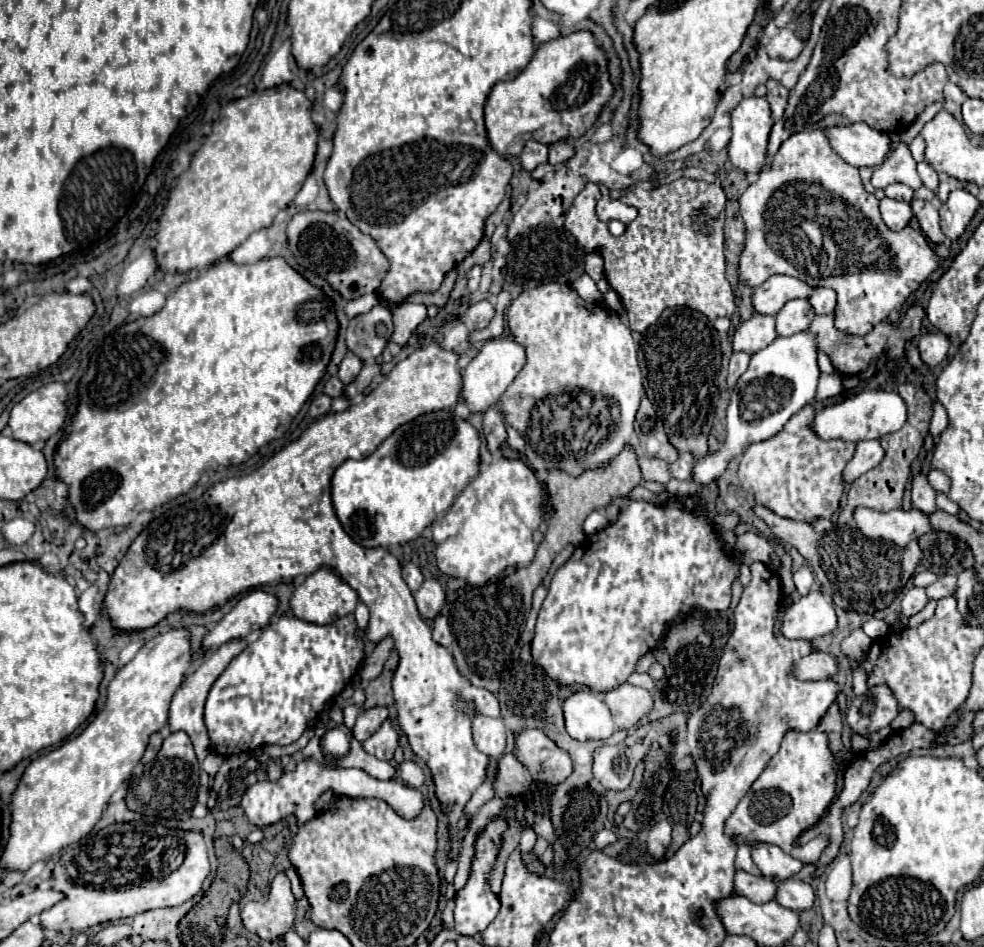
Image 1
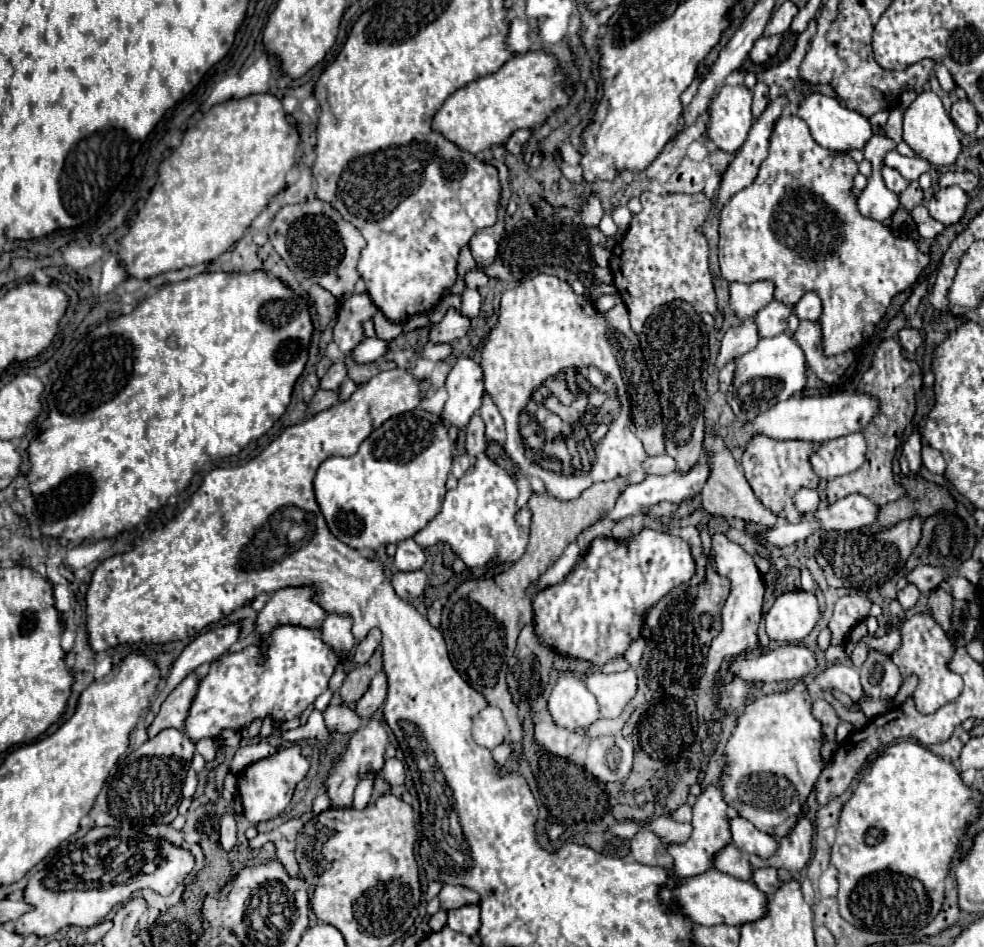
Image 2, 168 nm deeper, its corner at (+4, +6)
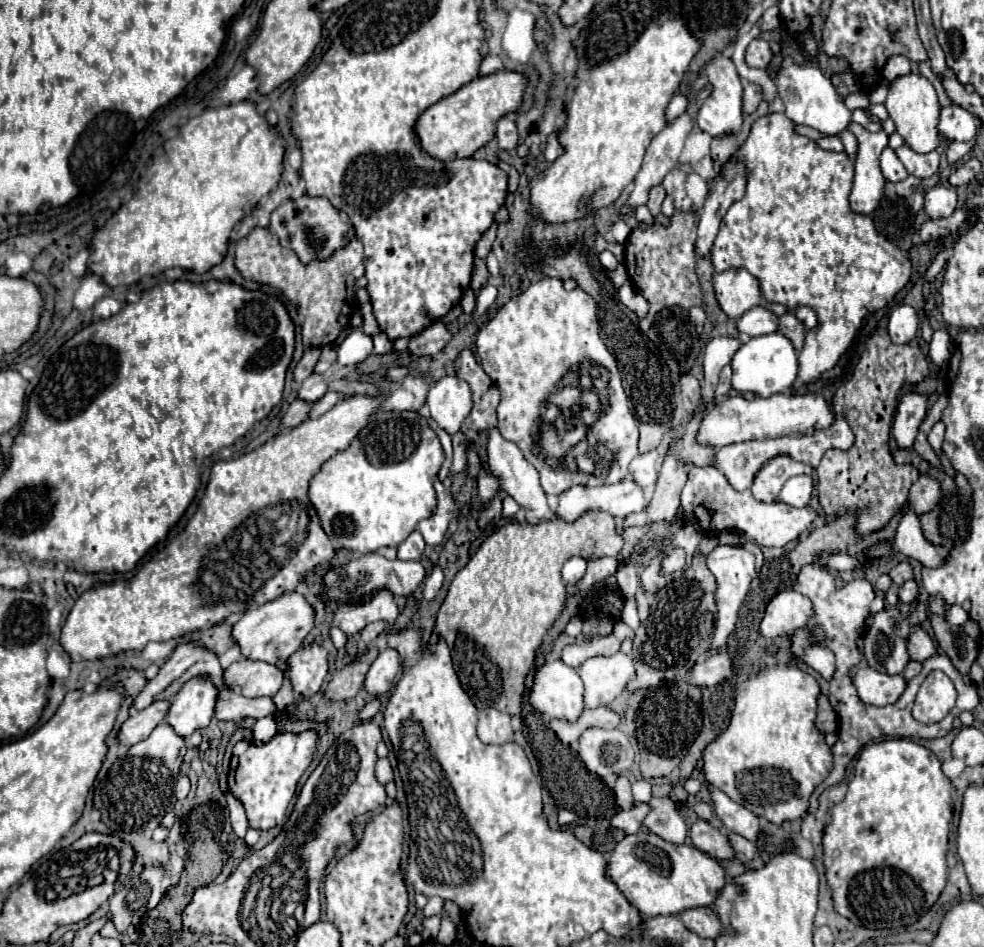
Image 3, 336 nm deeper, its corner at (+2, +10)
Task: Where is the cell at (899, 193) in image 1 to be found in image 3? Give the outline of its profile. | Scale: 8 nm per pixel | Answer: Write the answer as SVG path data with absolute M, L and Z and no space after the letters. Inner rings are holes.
M890 147L884 149L884 153L880 157L880 167L882 167L882 175L890 183L898 183L898 181L904 181L908 177L906 167L902 165L902 161L896 157L896 153Z

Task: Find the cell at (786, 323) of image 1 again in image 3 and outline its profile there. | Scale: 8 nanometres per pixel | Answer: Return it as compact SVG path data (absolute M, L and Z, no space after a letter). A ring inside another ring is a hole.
M758 305L750 311L746 311L740 319L738 319L738 331L740 335L748 335L748 337L758 337L758 335L768 335L778 331L778 315L774 315L770 309Z

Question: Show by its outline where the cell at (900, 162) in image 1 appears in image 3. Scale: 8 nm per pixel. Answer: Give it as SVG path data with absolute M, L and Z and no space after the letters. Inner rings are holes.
M902 145L894 151L898 155L898 159L904 163L906 171L918 179L926 179L926 177L932 177L936 171L938 171L938 165L940 165L940 153L938 151L932 151L932 153L926 153L926 155L920 155L920 153L914 153L908 145Z

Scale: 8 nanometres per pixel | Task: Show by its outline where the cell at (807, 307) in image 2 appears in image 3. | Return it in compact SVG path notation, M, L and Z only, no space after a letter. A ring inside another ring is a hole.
M798 307L796 309L796 317L802 321L802 325L806 327L806 329L814 329L816 325L818 325L818 321L816 321L816 313L814 313L814 309L812 307Z

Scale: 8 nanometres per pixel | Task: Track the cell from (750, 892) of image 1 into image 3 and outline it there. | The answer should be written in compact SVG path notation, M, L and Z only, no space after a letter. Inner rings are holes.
M696 821L690 829L690 839L692 839L694 847L698 847L700 851L708 853L710 857L714 857L718 861L736 857L728 835L716 827L712 827L708 821Z

